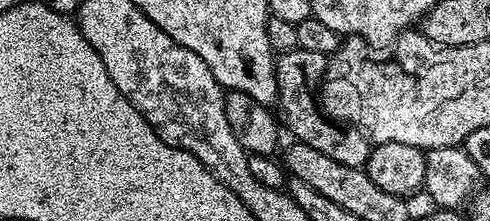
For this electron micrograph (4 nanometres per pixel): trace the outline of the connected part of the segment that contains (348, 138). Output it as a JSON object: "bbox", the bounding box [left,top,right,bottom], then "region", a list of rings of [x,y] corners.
{"bbox":[276,47,372,169],"region":[[[299,47],[281,52],[276,57],[278,117],[283,128],[287,132],[289,129],[299,144],[314,147],[314,151],[322,151],[322,155],[330,155],[330,159],[338,159],[338,163],[346,163],[346,167],[364,169],[372,150],[368,138],[355,125],[340,124],[340,126],[327,121],[316,106],[316,97],[312,92],[315,91],[319,81],[321,84],[325,80],[329,64],[329,58],[325,54],[306,51]]]}

